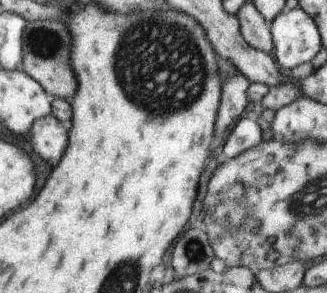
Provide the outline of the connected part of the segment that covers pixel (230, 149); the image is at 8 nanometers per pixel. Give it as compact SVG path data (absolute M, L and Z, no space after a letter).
M241 118L229 133L224 148L220 152L221 158L228 161L233 157L238 157L239 153L243 153L251 147L257 147L261 143L261 139L263 139L263 133L257 122Z

